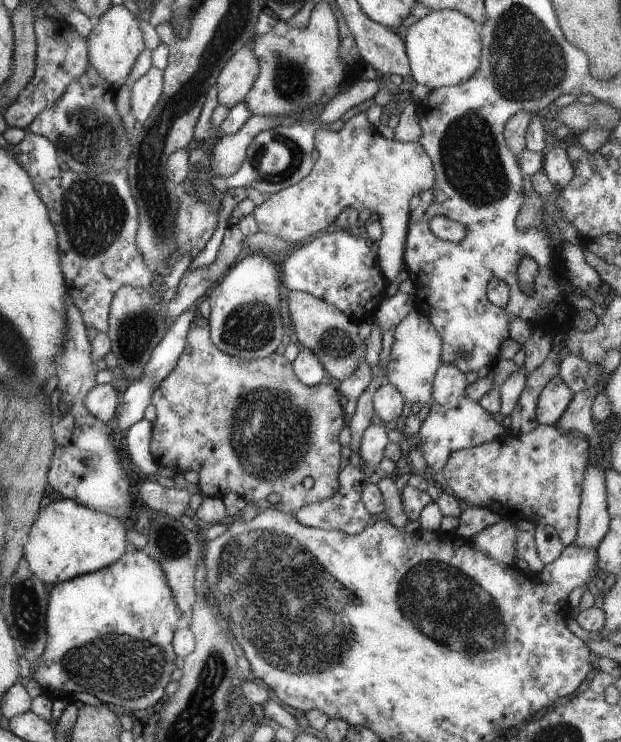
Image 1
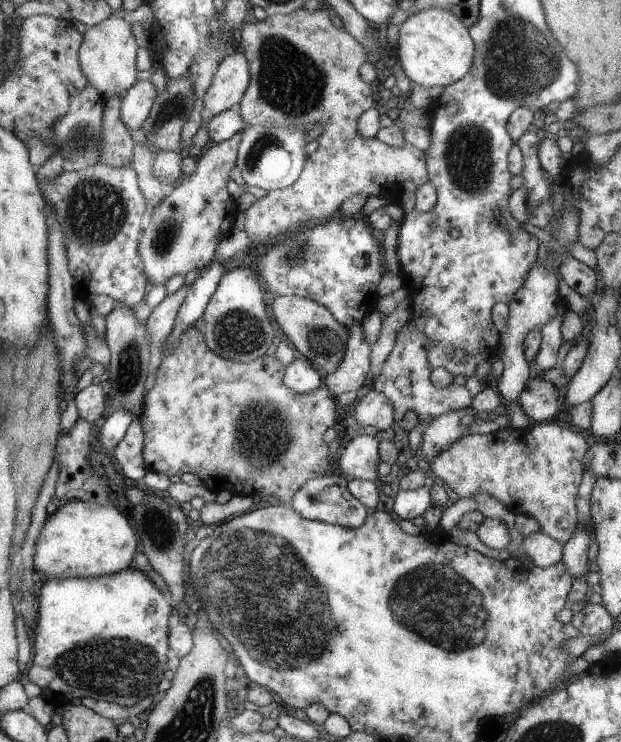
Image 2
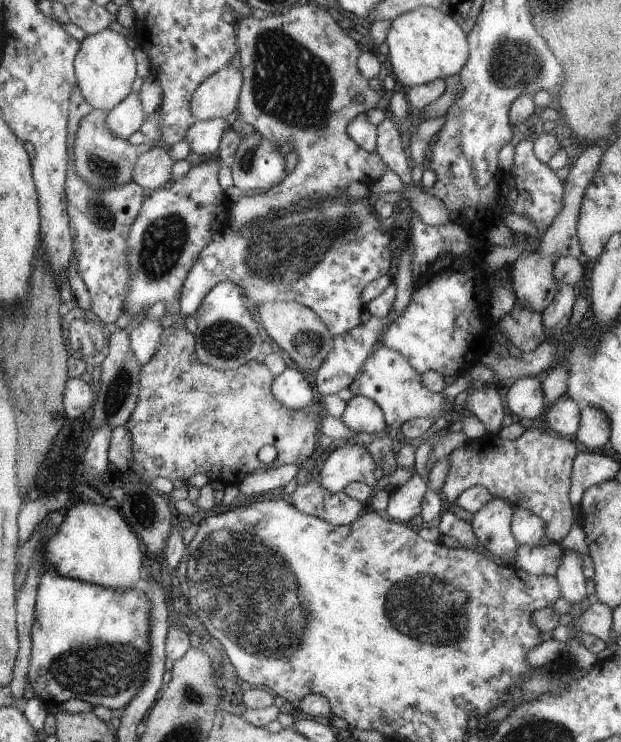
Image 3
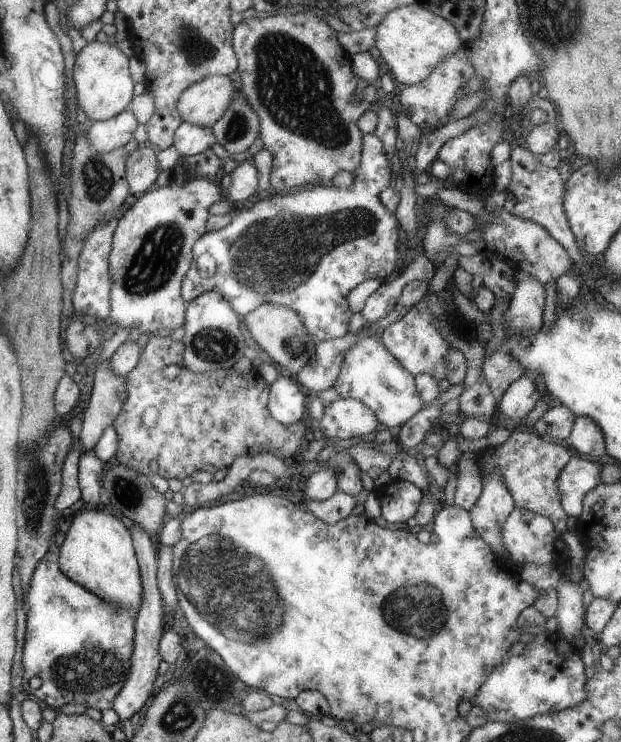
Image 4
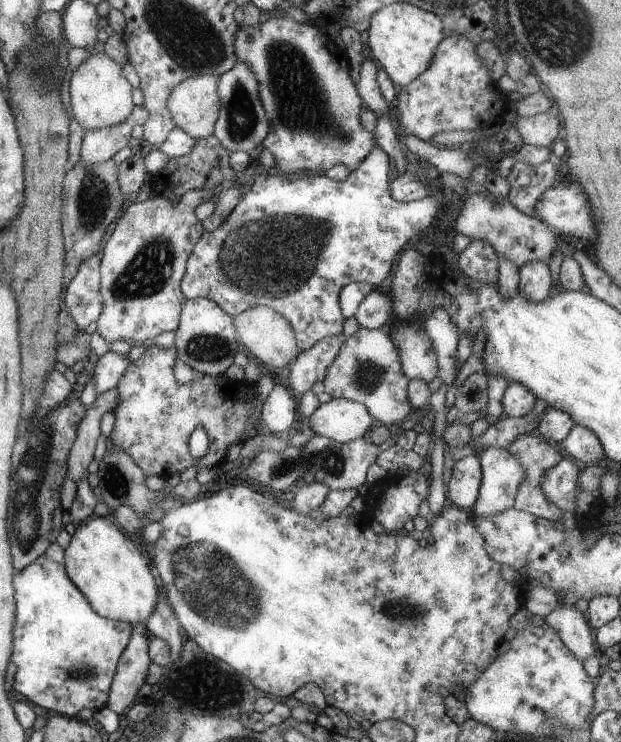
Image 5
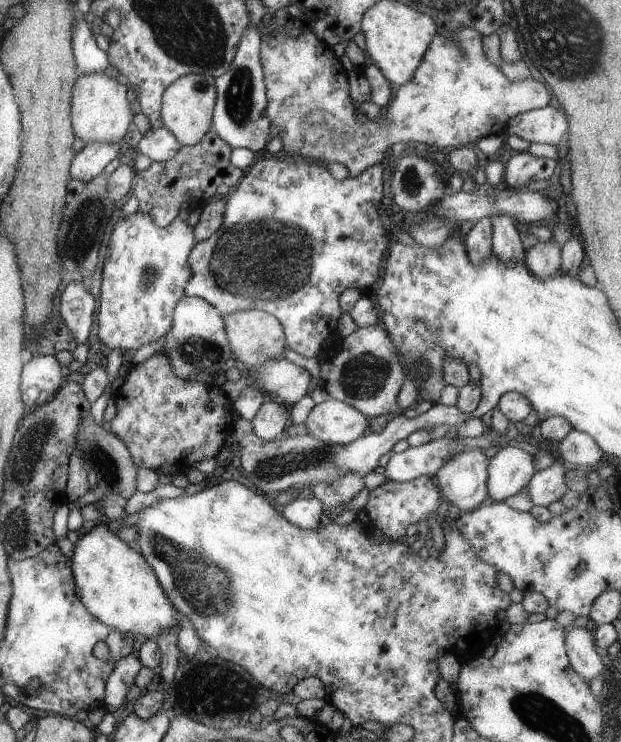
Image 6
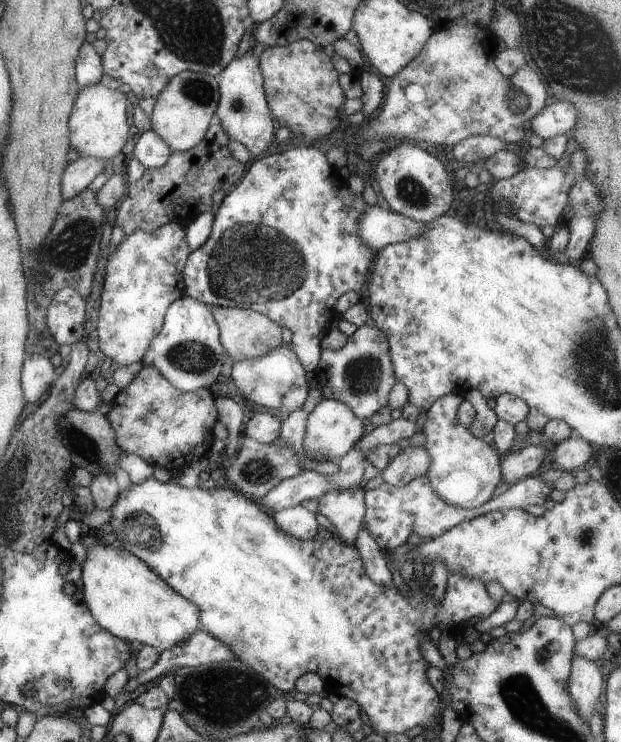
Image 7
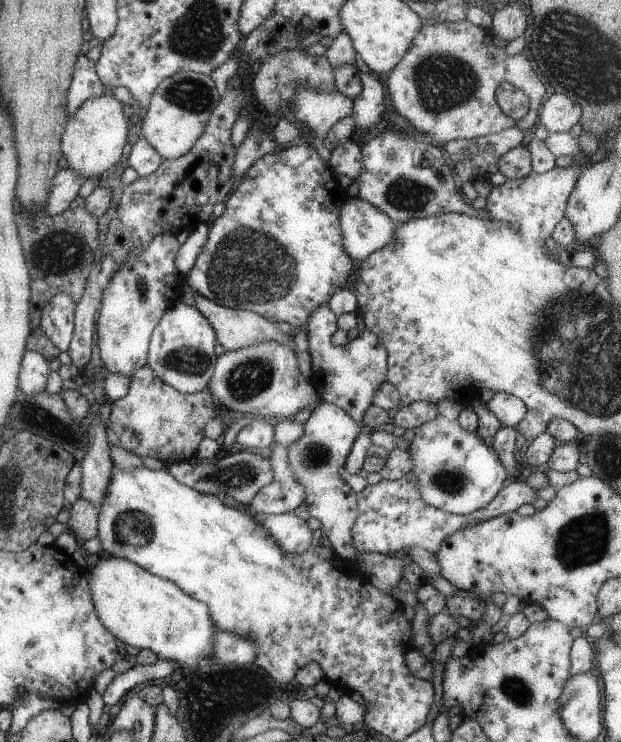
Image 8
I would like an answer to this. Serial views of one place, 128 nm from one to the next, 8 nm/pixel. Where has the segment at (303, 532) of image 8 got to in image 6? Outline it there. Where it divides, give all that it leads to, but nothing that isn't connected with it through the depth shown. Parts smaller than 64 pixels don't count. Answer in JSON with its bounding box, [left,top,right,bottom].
[280,496,323,529]

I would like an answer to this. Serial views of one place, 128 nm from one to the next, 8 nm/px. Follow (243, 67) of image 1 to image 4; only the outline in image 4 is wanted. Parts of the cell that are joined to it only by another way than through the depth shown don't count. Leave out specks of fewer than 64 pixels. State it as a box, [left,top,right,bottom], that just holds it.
[176,75,237,127]

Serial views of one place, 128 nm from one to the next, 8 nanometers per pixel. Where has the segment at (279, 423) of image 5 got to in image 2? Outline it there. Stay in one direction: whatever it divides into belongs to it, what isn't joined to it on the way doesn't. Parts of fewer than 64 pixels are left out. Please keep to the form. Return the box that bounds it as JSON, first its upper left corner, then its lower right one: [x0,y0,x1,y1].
[281,357,322,394]

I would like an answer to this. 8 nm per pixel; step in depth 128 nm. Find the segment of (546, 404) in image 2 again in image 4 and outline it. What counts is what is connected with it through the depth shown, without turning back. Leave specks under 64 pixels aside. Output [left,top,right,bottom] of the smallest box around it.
[498,374,538,421]

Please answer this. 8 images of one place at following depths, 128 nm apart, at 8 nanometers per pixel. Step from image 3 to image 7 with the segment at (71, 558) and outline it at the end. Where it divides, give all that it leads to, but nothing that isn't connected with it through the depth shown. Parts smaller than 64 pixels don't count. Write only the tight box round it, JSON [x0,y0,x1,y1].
[80,544,203,653]

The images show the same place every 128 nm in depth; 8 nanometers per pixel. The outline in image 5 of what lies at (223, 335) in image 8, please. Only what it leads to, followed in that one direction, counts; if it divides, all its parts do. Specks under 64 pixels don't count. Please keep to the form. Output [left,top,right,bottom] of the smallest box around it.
[232,306,301,370]

